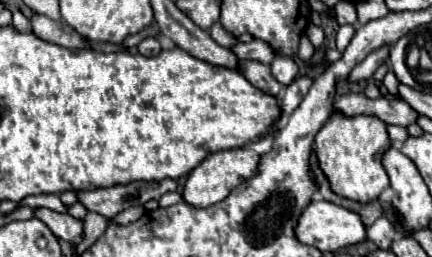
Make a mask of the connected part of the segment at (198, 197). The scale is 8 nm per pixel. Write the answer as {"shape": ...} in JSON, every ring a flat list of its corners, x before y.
{"shape":[[236,147,226,151,210,153,186,179,184,185,184,201,194,207,210,207,212,203,220,203,220,199,226,199,232,189,236,189,244,179,250,179,256,175,256,163,260,163,260,155,248,147]]}

